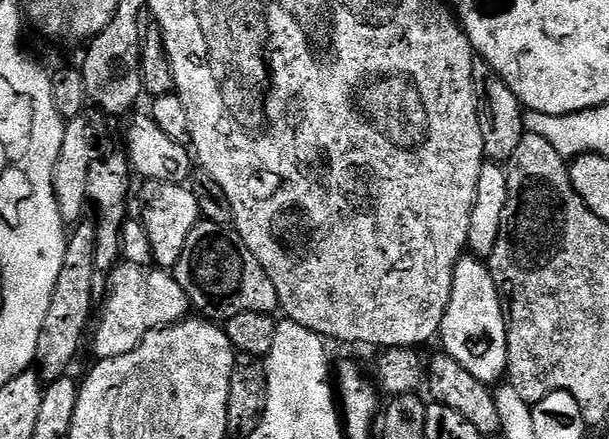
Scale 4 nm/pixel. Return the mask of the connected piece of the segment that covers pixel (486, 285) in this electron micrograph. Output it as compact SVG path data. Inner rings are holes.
M461 258L454 269L450 305L442 317L439 342L444 342L443 354L454 357L478 381L496 385L508 373L508 321L504 304L494 285L492 272L485 260Z

